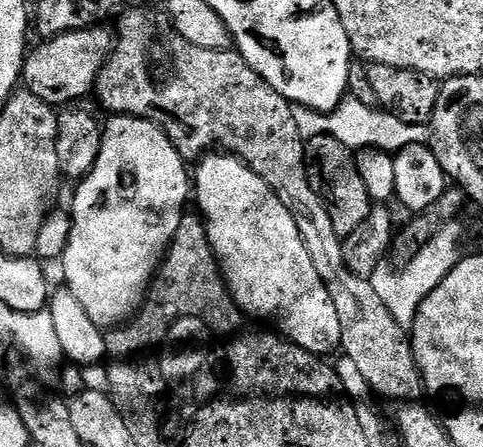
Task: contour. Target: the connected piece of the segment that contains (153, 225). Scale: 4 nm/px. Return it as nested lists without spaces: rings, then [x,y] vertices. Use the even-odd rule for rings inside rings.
[[[113,115],[108,118],[103,125],[101,134],[101,146],[99,147],[99,159],[95,163],[93,170],[86,177],[80,178],[77,194],[73,197],[71,212],[73,222],[71,223],[71,239],[67,243],[67,251],[63,258],[65,264],[64,284],[79,299],[83,311],[91,315],[91,323],[102,327],[120,327],[130,320],[145,304],[146,296],[151,288],[151,282],[157,276],[157,271],[161,267],[162,261],[167,256],[169,245],[173,242],[175,231],[179,231],[181,218],[187,212],[185,200],[191,197],[191,173],[187,170],[187,163],[179,155],[179,151],[171,143],[171,139],[157,126],[154,121],[148,121],[142,117],[126,117],[124,115]]]

